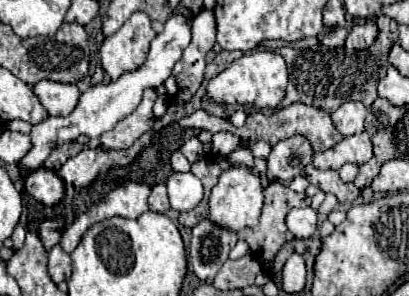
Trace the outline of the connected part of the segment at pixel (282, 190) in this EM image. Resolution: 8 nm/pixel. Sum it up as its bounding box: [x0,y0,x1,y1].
[240,180,311,268]

